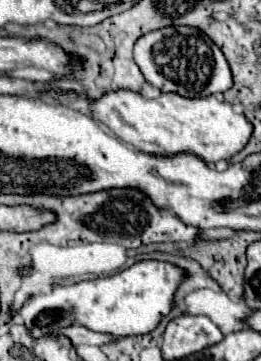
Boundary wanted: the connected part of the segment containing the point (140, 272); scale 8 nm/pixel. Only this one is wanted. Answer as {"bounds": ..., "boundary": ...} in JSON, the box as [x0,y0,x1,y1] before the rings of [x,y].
{"bounds":[17,260,183,338],"boundary":[[[157,260],[137,262],[117,274],[85,280],[71,286],[55,286],[47,294],[31,296],[17,312],[33,338],[55,334],[65,326],[85,326],[93,332],[119,336],[137,336],[151,332],[173,304],[173,294],[183,278],[183,270]]]}

